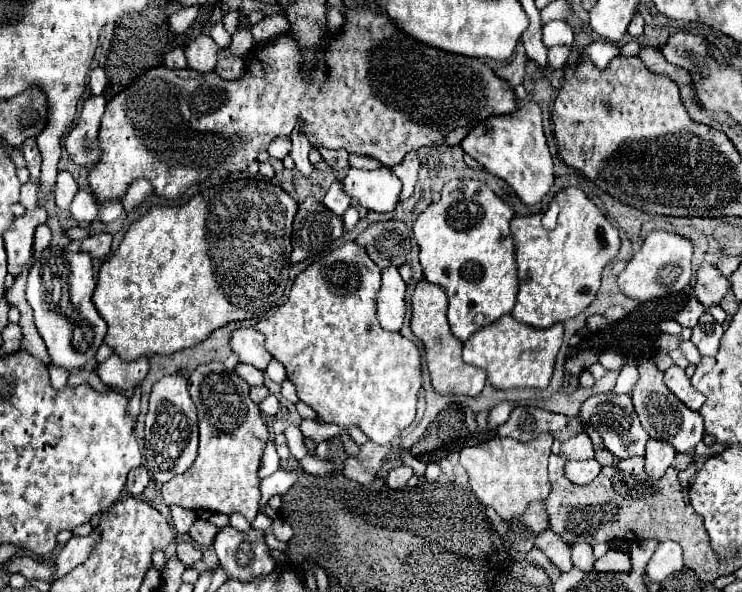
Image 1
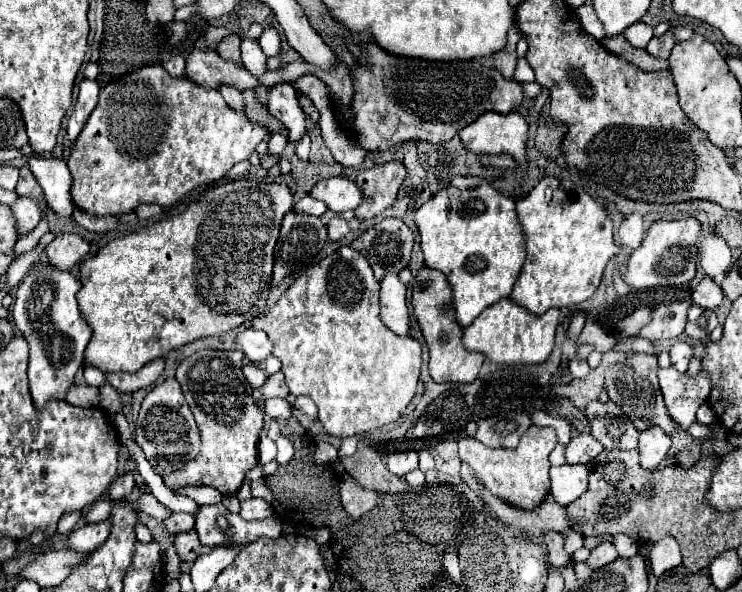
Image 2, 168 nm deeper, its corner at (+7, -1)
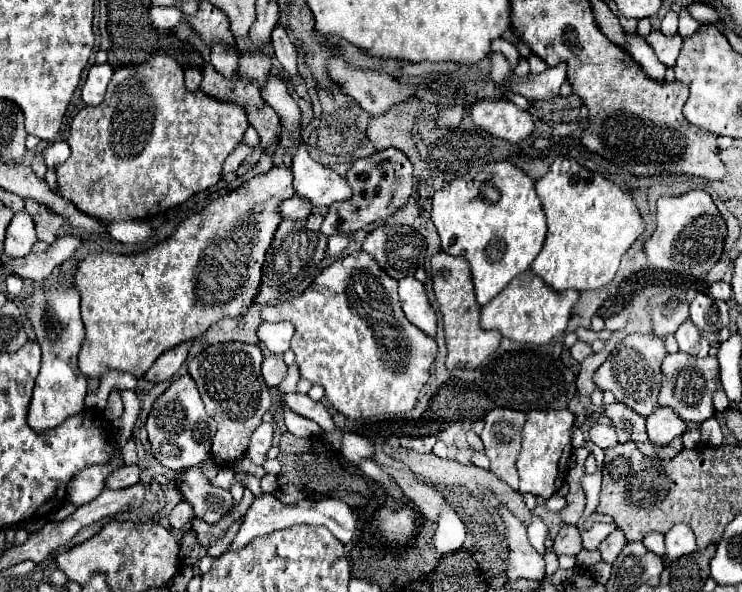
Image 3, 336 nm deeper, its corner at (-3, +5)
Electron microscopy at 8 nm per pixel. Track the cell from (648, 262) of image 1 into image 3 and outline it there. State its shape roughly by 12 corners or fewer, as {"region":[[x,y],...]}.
{"region":[[706,190],[660,196],[650,266],[696,278],[726,238]]}

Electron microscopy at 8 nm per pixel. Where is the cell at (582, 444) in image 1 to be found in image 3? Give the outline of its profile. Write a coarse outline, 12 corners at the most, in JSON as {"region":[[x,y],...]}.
{"region":[[594,424],[590,440],[600,448],[618,444],[610,424]]}

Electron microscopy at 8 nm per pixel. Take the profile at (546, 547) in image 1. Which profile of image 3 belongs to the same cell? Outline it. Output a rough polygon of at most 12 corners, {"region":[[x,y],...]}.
{"region":[[562,526],[554,538],[558,556],[576,556],[582,538],[576,526]]}

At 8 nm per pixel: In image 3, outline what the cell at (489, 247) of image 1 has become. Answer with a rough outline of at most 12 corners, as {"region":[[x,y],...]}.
{"region":[[492,162],[434,194],[442,250],[488,304],[548,230],[524,170]]}

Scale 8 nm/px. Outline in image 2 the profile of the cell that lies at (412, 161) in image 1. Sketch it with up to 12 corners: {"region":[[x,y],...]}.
{"region":[[404,162],[360,170],[356,184],[366,198],[354,212],[370,220],[394,204]]}

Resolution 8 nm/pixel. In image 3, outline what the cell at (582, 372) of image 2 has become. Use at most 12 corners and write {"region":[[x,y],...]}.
{"region":[[578,340],[570,354],[574,360],[582,362],[592,352],[590,344]]}

